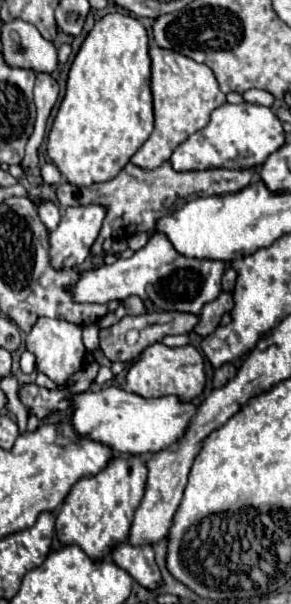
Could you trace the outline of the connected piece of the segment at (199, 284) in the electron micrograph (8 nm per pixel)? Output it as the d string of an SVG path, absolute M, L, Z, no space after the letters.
M154 233L148 243L136 251L130 259L118 259L112 265L100 269L90 269L80 275L76 287L72 287L72 297L78 303L108 303L112 299L126 299L138 295L142 301L154 303L160 311L180 311L180 313L200 313L204 303L214 301L220 293L220 279L224 273L224 263L214 259L190 259L178 255L170 241L162 233Z

